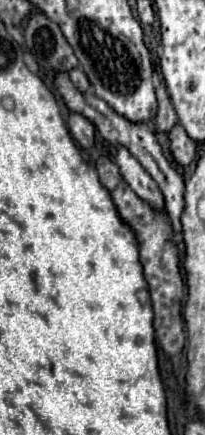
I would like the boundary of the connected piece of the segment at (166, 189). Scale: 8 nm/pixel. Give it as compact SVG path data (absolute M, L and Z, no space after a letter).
M56 74L56 84L58 84L58 90L66 102L66 106L72 110L72 112L78 112L82 116L86 116L96 128L98 132L102 134L104 140L108 140L110 144L114 146L124 146L126 150L130 150L130 154L146 168L146 172L158 182L162 194L164 194L164 200L166 200L166 212L168 212L168 218L172 220L172 228L174 232L180 232L180 214L184 210L184 180L182 176L170 166L170 162L164 158L162 150L160 150L160 144L156 140L156 134L152 132L152 128L148 124L134 124L134 122L128 122L126 118L118 116L102 98L98 98L94 92L86 92L86 94L80 94L68 74Z

